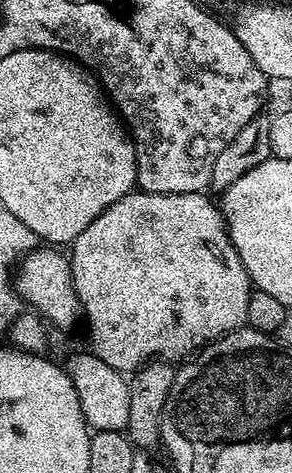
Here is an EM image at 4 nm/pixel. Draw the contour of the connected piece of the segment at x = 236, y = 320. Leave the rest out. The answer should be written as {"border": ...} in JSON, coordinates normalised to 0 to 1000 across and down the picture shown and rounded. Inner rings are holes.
{"border":[[[455,402],[435,406],[390,436],[349,444],[281,495],[247,510],[240,518],[240,556],[247,562],[247,594],[260,628],[274,634],[284,674],[301,674],[301,710],[315,717],[308,742],[363,774],[390,774],[390,782],[428,791],[462,789],[497,776],[510,765],[616,765],[654,755],[661,746],[726,725],[750,710],[777,702],[805,702],[812,693],[832,693],[842,685],[842,647],[856,638],[870,603],[849,590],[849,575],[829,562],[822,539],[795,518],[795,505],[781,499],[781,486],[767,469],[767,450],[750,438],[740,440],[709,423],[699,406],[640,406],[637,410],[527,410]]]}

